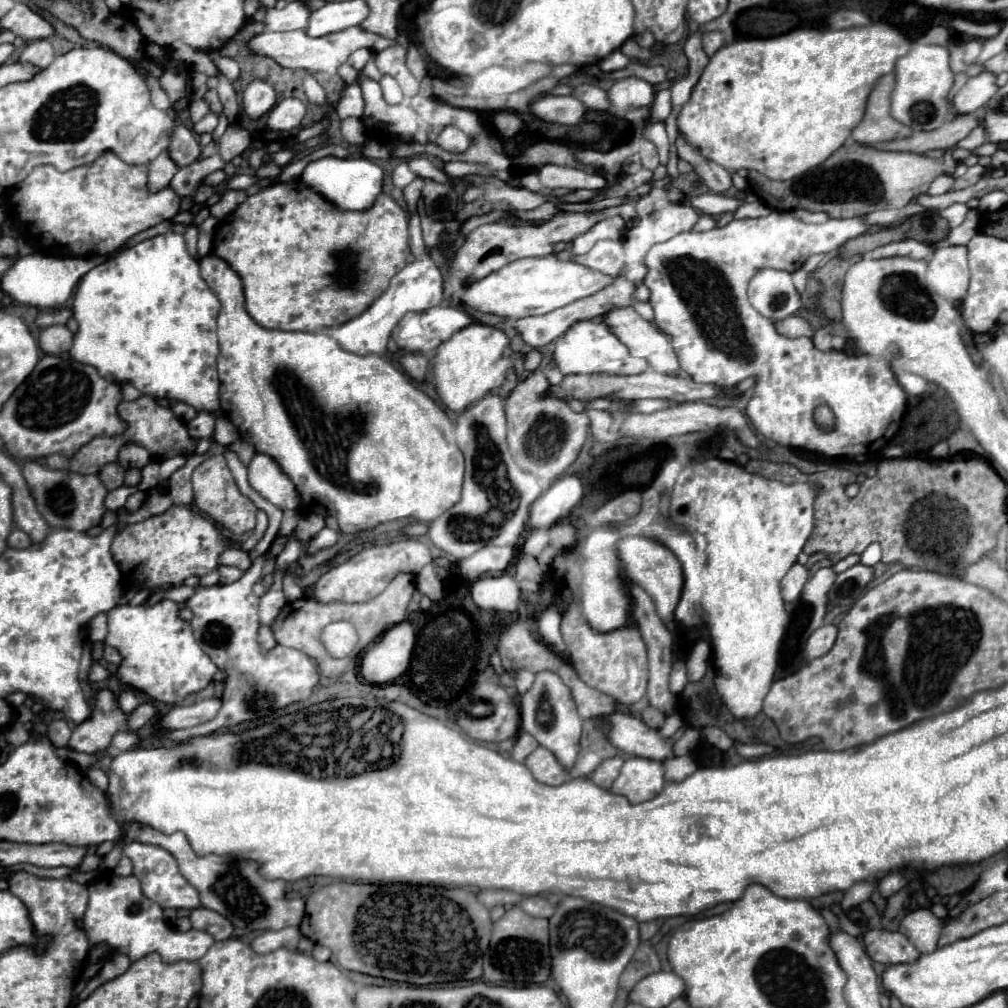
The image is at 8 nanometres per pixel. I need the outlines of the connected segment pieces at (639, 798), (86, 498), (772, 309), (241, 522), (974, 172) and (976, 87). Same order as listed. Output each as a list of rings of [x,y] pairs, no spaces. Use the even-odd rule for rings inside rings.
[[[630,757],[624,761],[622,771],[610,791],[628,797],[630,803],[642,803],[656,797],[662,791],[664,783],[662,763],[642,757]]]
[[[28,461],[22,467],[22,473],[32,491],[32,497],[36,499],[38,511],[48,521],[48,525],[58,527],[58,529],[72,529],[72,531],[88,531],[100,525],[106,513],[104,499],[108,491],[98,475],[78,475],[70,471],[54,471],[54,469],[48,469],[40,461]]]
[[[760,269],[748,285],[750,305],[768,319],[786,319],[798,313],[802,301],[794,289],[792,275],[778,269]]]
[[[222,453],[210,455],[206,461],[202,461],[192,473],[192,483],[194,483],[194,503],[196,503],[196,507],[202,513],[206,513],[208,517],[212,517],[214,523],[222,525],[224,529],[228,529],[234,535],[244,535],[244,533],[254,529],[256,507],[246,495],[242,495],[238,491],[236,481],[234,481]]]
[[[974,165],[974,167],[968,167],[968,171],[960,177],[960,179],[956,179],[954,181],[954,185],[952,185],[952,191],[956,191],[956,189],[966,189],[966,187],[970,187],[970,185],[974,185],[980,177],[982,177],[982,173],[984,173],[986,169],[982,167],[982,165]]]
[[[984,71],[978,77],[972,77],[966,81],[966,85],[956,93],[954,97],[954,109],[956,113],[972,113],[980,107],[984,107],[990,97],[998,91],[996,77],[988,71]]]

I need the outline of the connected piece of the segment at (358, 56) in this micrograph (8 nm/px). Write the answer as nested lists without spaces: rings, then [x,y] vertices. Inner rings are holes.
[[[358,49],[358,51],[354,51],[354,53],[348,57],[348,65],[352,65],[356,71],[360,71],[370,57],[372,57],[372,51],[370,51],[370,49]]]

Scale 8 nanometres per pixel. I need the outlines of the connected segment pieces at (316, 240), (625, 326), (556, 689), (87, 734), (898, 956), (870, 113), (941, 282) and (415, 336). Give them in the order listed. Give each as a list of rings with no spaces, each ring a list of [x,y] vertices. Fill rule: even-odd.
[[[288,181],[288,183],[274,183],[270,187],[264,187],[260,193],[248,197],[234,213],[230,213],[226,219],[218,223],[218,231],[214,235],[214,253],[228,261],[228,265],[242,277],[244,283],[244,293],[246,293],[246,309],[258,325],[266,329],[280,329],[280,331],[308,331],[314,333],[318,329],[328,329],[328,327],[338,327],[354,317],[358,317],[362,311],[366,311],[384,291],[394,273],[406,265],[406,259],[410,255],[408,247],[408,211],[404,211],[390,195],[380,193],[376,197],[376,205],[372,205],[366,211],[342,211],[330,201],[326,201],[320,193],[314,189],[306,187],[302,181]]]
[[[634,307],[610,309],[604,315],[604,325],[628,347],[630,355],[646,359],[654,371],[674,373],[680,369],[670,339],[656,325],[642,319]]]
[[[536,673],[534,685],[520,699],[522,729],[528,731],[542,747],[550,749],[564,767],[572,767],[578,755],[578,741],[582,731],[582,717],[576,711],[570,689],[556,673]]]
[[[104,689],[96,697],[90,719],[74,727],[68,747],[80,753],[98,753],[110,745],[110,739],[116,731],[136,731],[142,725],[150,723],[154,717],[156,709],[152,707],[152,703],[144,703],[134,711],[130,719],[126,719],[118,709],[112,691]]]
[[[874,929],[864,935],[866,951],[872,961],[894,965],[894,963],[910,963],[920,957],[918,949],[906,939],[906,935],[898,931],[886,931],[886,929]]]
[[[884,75],[876,83],[874,91],[868,97],[868,107],[862,123],[854,129],[852,139],[862,145],[892,141],[898,137],[910,137],[912,129],[902,125],[900,121],[892,119],[890,115],[890,95],[894,91],[894,75]]]
[[[940,245],[928,261],[926,279],[932,289],[948,301],[960,301],[968,289],[968,249],[962,245]]]
[[[438,305],[422,313],[406,313],[406,317],[394,327],[392,339],[402,351],[432,353],[470,323],[472,315],[464,309]]]

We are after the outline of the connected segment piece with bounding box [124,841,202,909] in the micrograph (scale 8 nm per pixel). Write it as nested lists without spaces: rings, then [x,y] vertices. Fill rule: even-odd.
[[[132,841],[132,845],[124,847],[124,855],[132,859],[134,875],[140,879],[142,891],[146,893],[146,897],[150,897],[162,909],[166,909],[166,907],[172,907],[172,909],[196,909],[196,907],[202,907],[200,899],[198,899],[198,891],[180,875],[176,859],[166,849],[156,847],[156,845],[146,845],[146,843]]]

